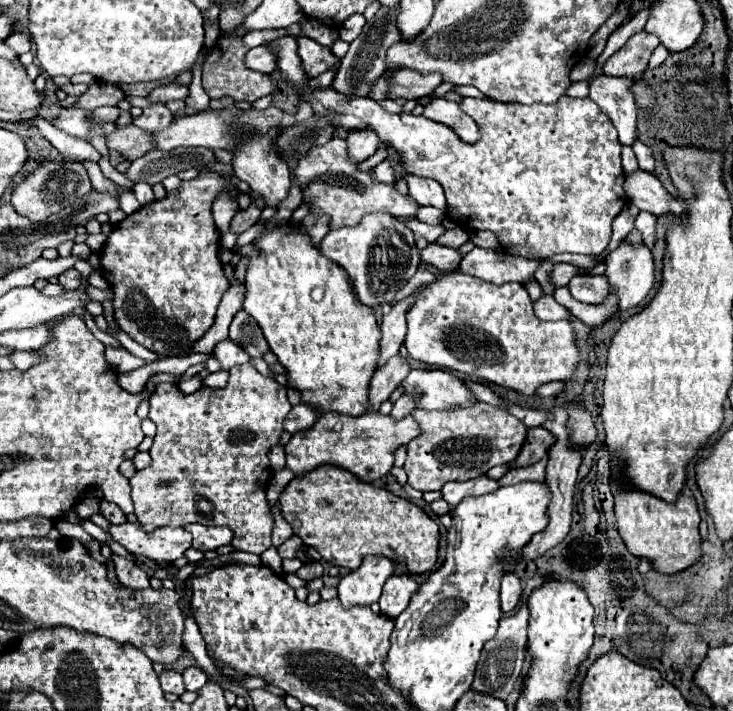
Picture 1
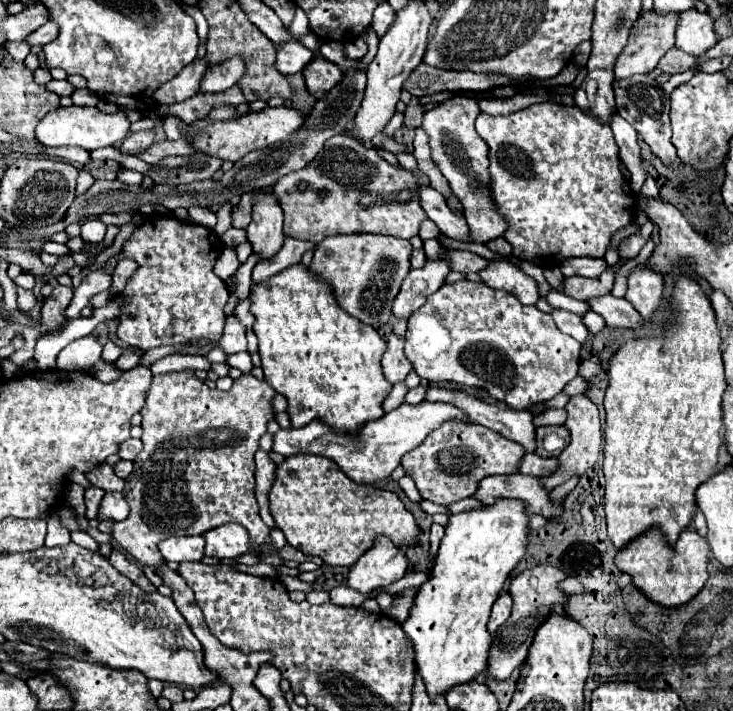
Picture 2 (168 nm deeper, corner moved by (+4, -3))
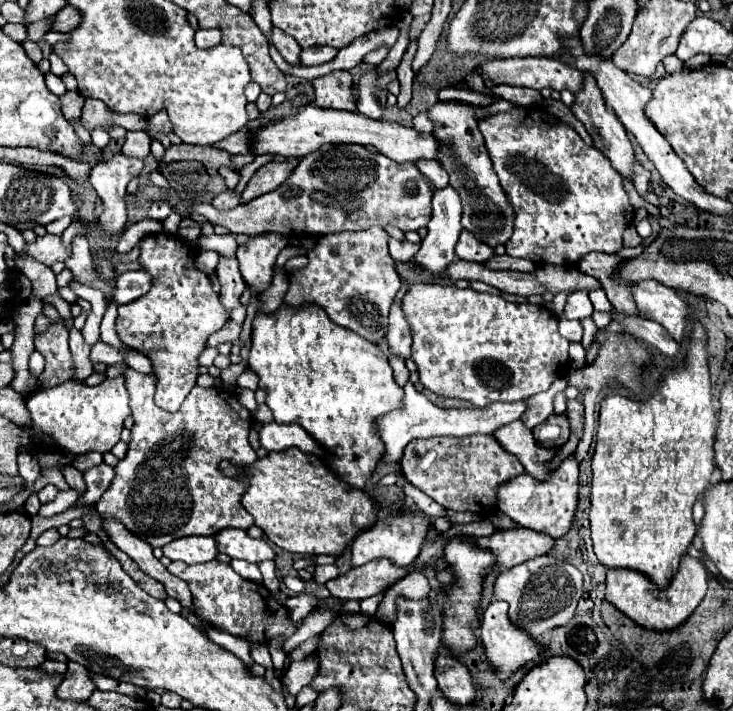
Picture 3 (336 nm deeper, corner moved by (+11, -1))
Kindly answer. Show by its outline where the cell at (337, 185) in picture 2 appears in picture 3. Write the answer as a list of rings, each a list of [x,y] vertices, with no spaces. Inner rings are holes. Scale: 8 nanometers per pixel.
[[[324,145],[302,157],[278,189],[230,211],[218,211],[210,203],[200,203],[192,213],[204,215],[212,225],[224,225],[230,233],[248,235],[328,235],[360,231],[372,225],[396,225],[402,231],[418,231],[430,221],[432,187],[428,183],[414,163],[396,163],[360,145]]]

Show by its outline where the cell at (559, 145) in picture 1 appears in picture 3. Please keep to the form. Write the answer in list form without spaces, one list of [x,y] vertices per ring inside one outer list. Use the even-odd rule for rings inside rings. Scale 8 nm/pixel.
[[[530,107],[496,113],[490,119],[480,121],[478,127],[484,135],[500,185],[504,185],[508,201],[516,213],[514,233],[510,243],[506,243],[508,255],[530,259],[538,265],[576,265],[586,253],[618,253],[624,247],[622,233],[634,221],[634,209],[624,189],[624,181],[612,169],[610,161],[596,147],[586,145],[572,127],[544,109]]]

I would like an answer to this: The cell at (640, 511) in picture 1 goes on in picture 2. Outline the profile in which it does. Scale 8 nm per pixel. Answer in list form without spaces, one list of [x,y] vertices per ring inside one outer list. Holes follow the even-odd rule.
[[[659,527],[647,529],[641,537],[635,537],[623,551],[617,553],[615,565],[633,577],[633,583],[655,603],[663,607],[679,607],[697,595],[707,581],[709,543],[693,529],[685,527],[679,533],[679,541],[669,543]]]

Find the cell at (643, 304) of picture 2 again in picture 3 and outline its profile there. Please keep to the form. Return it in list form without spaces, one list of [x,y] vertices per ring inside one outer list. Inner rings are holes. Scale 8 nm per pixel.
[[[648,279],[636,283],[632,295],[642,313],[660,323],[678,343],[684,341],[690,307],[674,289]]]

